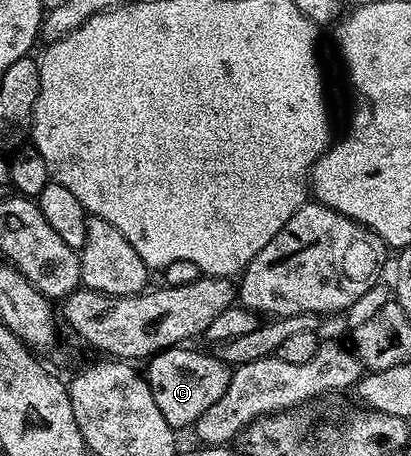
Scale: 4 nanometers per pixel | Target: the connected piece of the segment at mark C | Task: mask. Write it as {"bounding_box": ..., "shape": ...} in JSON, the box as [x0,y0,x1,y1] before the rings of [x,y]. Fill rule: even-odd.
{"bounding_box":[143,345,231,429],"shape":[[[185,345],[170,347],[167,351],[159,351],[148,360],[149,368],[143,371],[145,379],[151,389],[151,397],[155,397],[155,405],[159,405],[159,413],[163,413],[167,425],[175,429],[181,427],[192,428],[197,419],[223,393],[227,393],[227,385],[231,374],[230,364],[217,358],[216,354],[204,355],[201,351],[188,351]]]}

